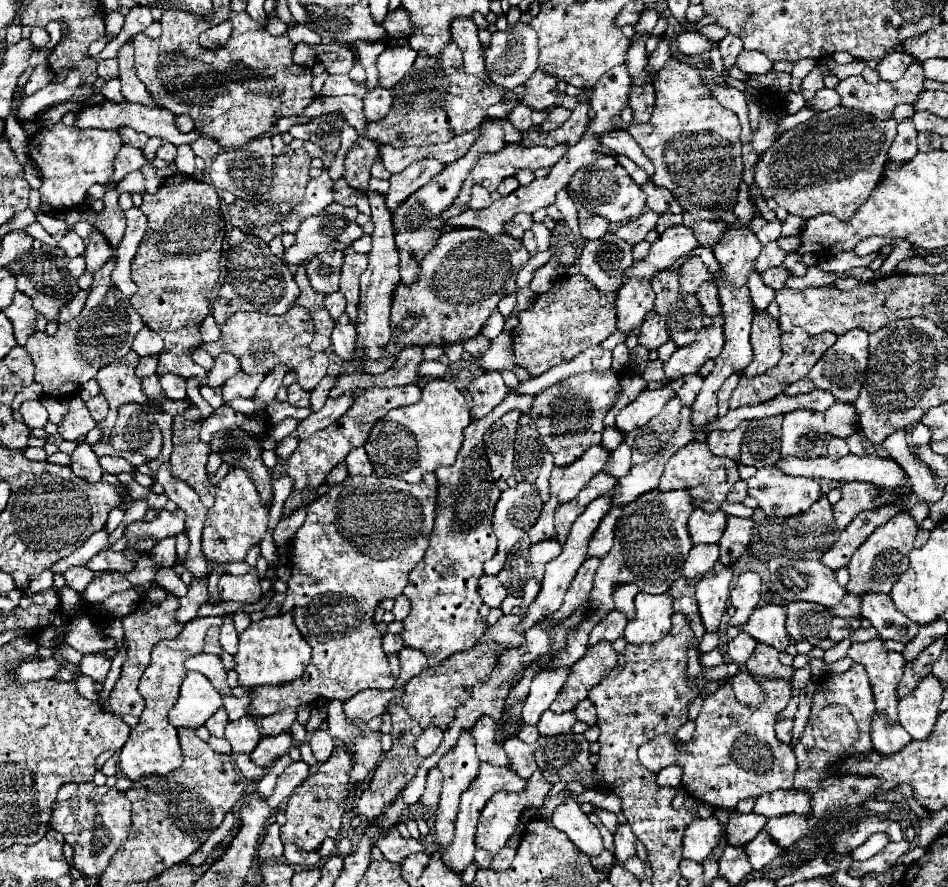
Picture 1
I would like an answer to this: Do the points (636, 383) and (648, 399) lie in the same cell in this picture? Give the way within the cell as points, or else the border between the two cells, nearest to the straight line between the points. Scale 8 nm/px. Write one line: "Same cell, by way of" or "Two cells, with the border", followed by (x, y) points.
Two cells, with the border (614, 427), (617, 414), (646, 389)

